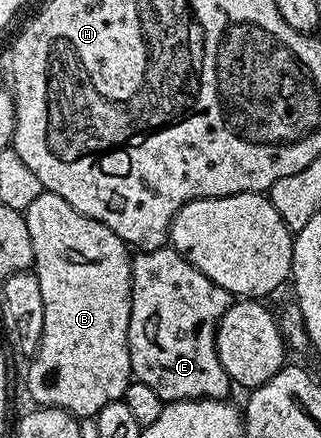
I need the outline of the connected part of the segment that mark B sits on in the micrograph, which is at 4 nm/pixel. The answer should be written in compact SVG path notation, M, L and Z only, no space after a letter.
M43 191L35 201L26 209L25 218L29 225L29 237L33 241L33 257L35 258L33 270L41 285L41 301L45 301L45 329L39 342L39 348L35 354L30 356L27 367L27 391L36 400L40 407L60 407L65 409L70 415L76 417L94 417L99 411L110 403L117 403L122 400L123 394L127 391L127 386L133 382L131 374L131 358L129 357L129 313L131 312L131 261L132 252L128 243L113 229L101 225L101 221L93 221L89 217L82 215L69 201L57 197L52 191Z

